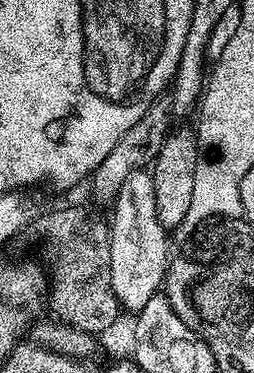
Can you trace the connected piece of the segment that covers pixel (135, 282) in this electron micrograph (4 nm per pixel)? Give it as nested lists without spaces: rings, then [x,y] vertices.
[[[150,170],[134,173],[121,185],[119,194],[113,200],[115,212],[109,215],[111,244],[109,245],[109,273],[113,281],[113,293],[124,312],[137,313],[145,309],[149,297],[162,288],[167,278],[167,235],[168,228],[161,225],[157,217],[155,182]]]

